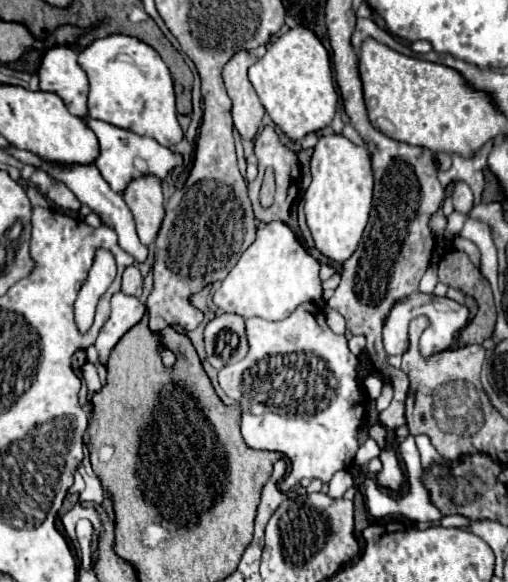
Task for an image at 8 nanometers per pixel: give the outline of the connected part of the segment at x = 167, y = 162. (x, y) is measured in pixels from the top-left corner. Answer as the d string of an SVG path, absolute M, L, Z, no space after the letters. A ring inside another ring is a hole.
M87 119L87 127L97 135L99 141L99 157L95 159L97 169L101 171L101 175L105 177L105 181L111 185L111 189L115 189L117 193L123 193L123 189L127 187L127 183L139 175L159 175L159 179L165 179L165 175L181 165L181 155L169 151L167 147L155 143L155 139L151 137L139 137L127 129L115 127L111 123L105 123L101 119Z

